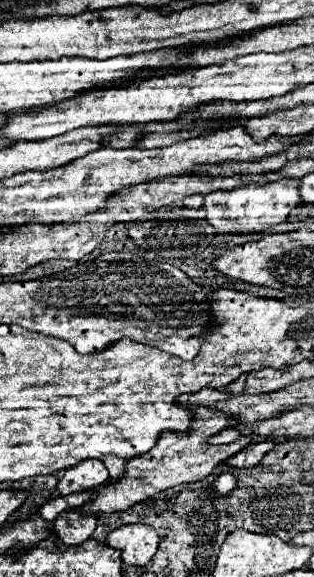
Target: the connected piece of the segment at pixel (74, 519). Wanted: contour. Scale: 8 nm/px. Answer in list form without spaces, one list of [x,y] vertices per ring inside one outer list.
[[[66,510],[56,518],[56,534],[60,536],[60,540],[64,544],[70,546],[78,546],[82,542],[86,542],[94,528],[96,528],[96,516],[82,516],[76,510]]]

